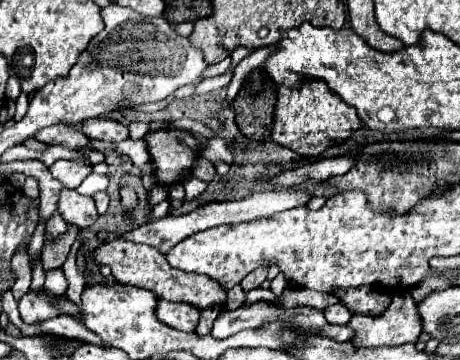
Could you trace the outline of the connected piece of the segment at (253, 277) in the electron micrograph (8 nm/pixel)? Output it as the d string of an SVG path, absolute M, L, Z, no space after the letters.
M256 268L254 272L250 272L242 282L240 282L240 286L242 286L242 290L244 292L250 292L250 290L254 290L254 288L260 288L260 284L266 280L266 276L268 276L268 268Z

